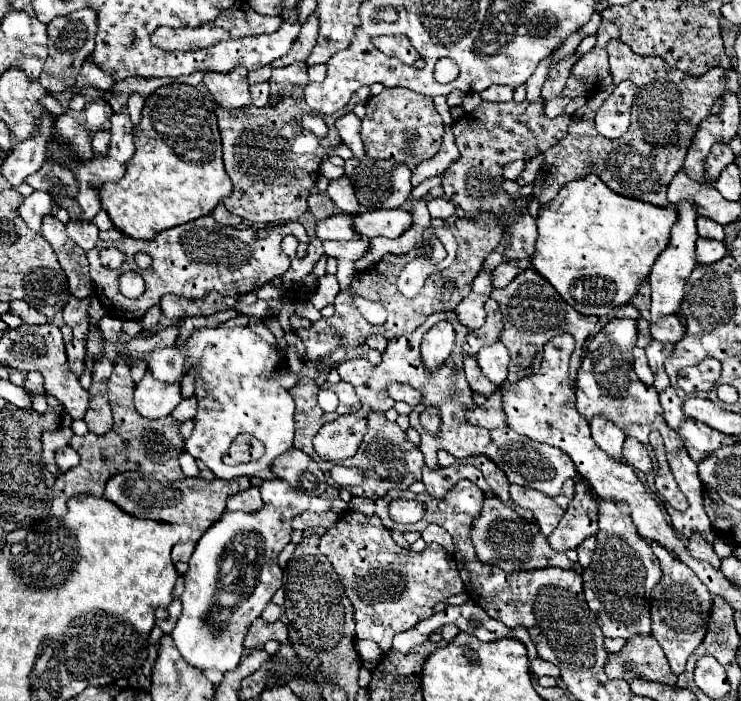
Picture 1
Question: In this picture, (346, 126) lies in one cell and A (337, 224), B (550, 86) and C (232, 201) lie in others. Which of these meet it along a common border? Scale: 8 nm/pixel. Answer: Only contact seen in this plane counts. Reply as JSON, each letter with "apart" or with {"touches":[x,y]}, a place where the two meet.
{"A":"apart","B":"apart","C":{"touches":[338,134]}}

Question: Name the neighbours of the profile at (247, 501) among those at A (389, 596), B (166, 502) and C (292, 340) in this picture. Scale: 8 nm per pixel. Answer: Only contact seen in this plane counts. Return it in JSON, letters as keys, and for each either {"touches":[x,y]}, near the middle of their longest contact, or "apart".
{"A":"apart","B":{"touches":[240,491]},"C":"apart"}

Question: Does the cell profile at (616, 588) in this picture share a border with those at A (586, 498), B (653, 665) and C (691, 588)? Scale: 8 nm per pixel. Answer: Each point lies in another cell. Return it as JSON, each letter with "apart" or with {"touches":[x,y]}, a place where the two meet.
{"A":{"touches":[597,514]},"B":{"touches":[638,636]},"C":{"touches":[656,585]}}

